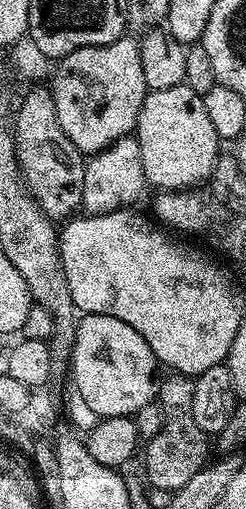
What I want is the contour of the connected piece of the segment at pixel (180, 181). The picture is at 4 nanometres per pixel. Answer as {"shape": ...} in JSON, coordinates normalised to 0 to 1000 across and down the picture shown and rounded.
{"shape":[[[748,163],[711,167],[695,175],[646,175],[593,185],[565,214],[549,269],[565,277],[565,303],[581,308],[589,356],[610,369],[638,367],[634,371],[654,375],[744,375],[797,367],[829,360],[862,344],[866,330],[882,326],[890,275],[817,189],[793,183],[793,175],[756,171]]]}

